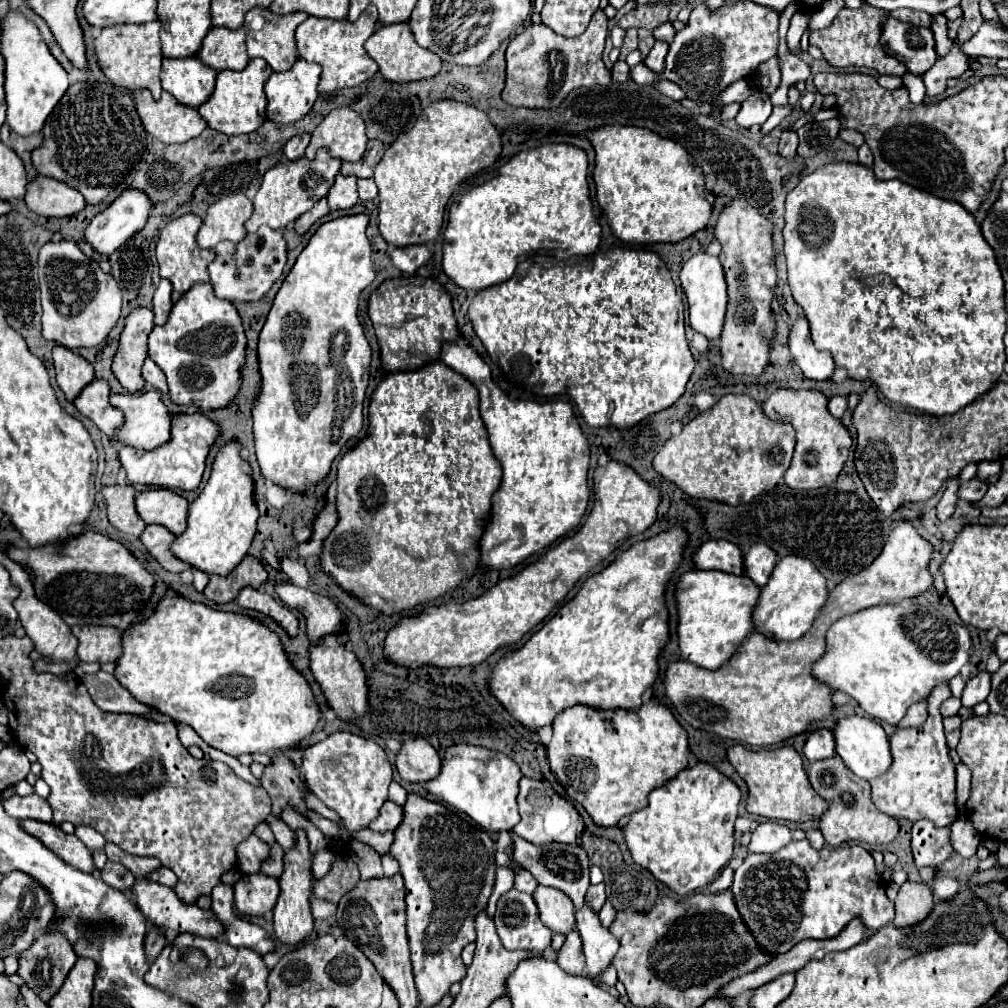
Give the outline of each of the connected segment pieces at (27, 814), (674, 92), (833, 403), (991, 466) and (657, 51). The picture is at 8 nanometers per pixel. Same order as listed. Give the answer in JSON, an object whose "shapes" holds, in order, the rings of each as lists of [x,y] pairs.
{"shapes":[[[[29,794],[29,796],[13,796],[9,800],[3,802],[5,812],[9,812],[9,816],[25,820],[25,818],[35,818],[35,820],[43,820],[43,822],[51,822],[53,814],[49,808],[49,802],[37,794]]],[[[663,78],[660,81],[656,82],[653,86],[658,91],[675,101],[679,101],[683,98],[686,98],[683,90],[681,90],[681,88],[679,88],[679,86],[677,86],[675,83],[667,79]]],[[[833,396],[833,398],[829,400],[829,404],[827,404],[827,410],[829,410],[835,418],[841,418],[843,412],[845,412],[845,408],[847,408],[847,398],[845,398],[845,396]]],[[[983,461],[978,464],[976,478],[978,478],[979,480],[983,480],[983,478],[988,478],[999,473],[1000,470],[1001,470],[1000,462]]],[[[655,42],[655,46],[651,48],[649,56],[645,58],[645,66],[647,66],[649,70],[653,70],[655,74],[663,74],[667,50],[669,50],[669,44],[667,44],[667,42]]]]}

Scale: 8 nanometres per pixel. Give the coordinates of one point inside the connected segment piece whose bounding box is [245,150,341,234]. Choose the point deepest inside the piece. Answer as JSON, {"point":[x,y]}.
{"point":[290,188]}

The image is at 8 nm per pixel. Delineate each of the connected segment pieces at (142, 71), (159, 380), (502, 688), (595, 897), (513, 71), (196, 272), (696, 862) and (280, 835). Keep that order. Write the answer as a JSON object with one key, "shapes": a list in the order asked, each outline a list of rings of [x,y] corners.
{"shapes":[[[[153,20],[147,24],[119,24],[103,28],[95,38],[95,56],[103,70],[103,74],[119,88],[125,90],[141,90],[147,88],[153,98],[161,96],[161,44],[159,44],[159,30],[161,22]]],[[[147,358],[145,364],[143,364],[143,378],[145,378],[155,390],[159,390],[161,394],[167,394],[165,374],[161,372],[161,368],[159,368],[151,358]]],[[[673,526],[671,530],[651,538],[651,540],[645,540],[645,542],[639,542],[635,546],[631,546],[629,550],[625,550],[623,554],[617,556],[617,560],[613,564],[609,564],[605,570],[601,570],[599,574],[593,574],[591,578],[585,580],[585,584],[581,586],[581,590],[575,594],[575,598],[567,604],[563,604],[563,608],[559,608],[559,612],[539,630],[535,632],[523,648],[519,650],[513,650],[509,656],[505,654],[497,666],[493,668],[493,674],[489,678],[489,692],[505,706],[505,710],[519,722],[523,724],[527,730],[535,732],[543,726],[551,726],[553,724],[553,718],[561,712],[561,710],[567,710],[575,704],[583,704],[583,706],[589,706],[589,708],[597,708],[597,710],[617,710],[617,708],[623,708],[623,710],[635,710],[641,706],[641,698],[643,698],[643,692],[653,686],[653,682],[657,680],[657,656],[661,652],[661,648],[667,644],[669,640],[669,614],[667,614],[667,606],[665,606],[665,586],[673,574],[673,570],[679,566],[681,562],[681,552],[683,552],[683,546],[687,542],[687,532],[683,530],[683,526]]],[[[597,884],[597,886],[589,886],[589,892],[587,892],[587,900],[589,904],[593,906],[595,912],[599,912],[605,904],[605,884]]],[[[597,10],[587,30],[577,38],[555,34],[545,24],[531,24],[515,36],[505,52],[507,76],[501,98],[511,106],[523,108],[557,108],[573,88],[609,84],[611,72],[603,64],[605,38],[609,34],[609,20],[603,10]]],[[[185,214],[177,220],[171,220],[159,234],[157,240],[157,262],[161,270],[161,278],[167,278],[173,284],[173,302],[177,302],[193,284],[209,282],[207,264],[215,258],[211,250],[203,250],[197,246],[195,236],[201,226],[201,218],[193,214]]],[[[695,764],[693,768],[685,768],[677,778],[673,778],[667,786],[655,788],[649,794],[649,804],[643,810],[637,810],[629,816],[629,824],[623,826],[627,848],[635,860],[635,864],[649,870],[655,880],[669,886],[675,894],[687,896],[695,892],[719,874],[719,870],[731,860],[733,854],[733,822],[737,818],[737,804],[741,800],[741,790],[729,778],[725,778],[717,768],[709,764]]],[[[269,814],[267,818],[265,818],[265,822],[267,822],[267,826],[273,830],[273,834],[275,834],[275,840],[287,850],[287,848],[291,848],[293,844],[295,844],[295,832],[279,818],[279,816],[273,816],[273,814]]]]}

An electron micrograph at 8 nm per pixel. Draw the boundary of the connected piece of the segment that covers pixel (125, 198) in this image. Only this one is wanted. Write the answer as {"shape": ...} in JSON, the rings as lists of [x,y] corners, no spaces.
{"shape":[[[123,190],[121,196],[109,204],[109,208],[95,214],[95,218],[85,228],[85,240],[97,254],[113,254],[117,248],[121,248],[129,238],[133,238],[147,222],[151,210],[149,198],[139,190]]]}

